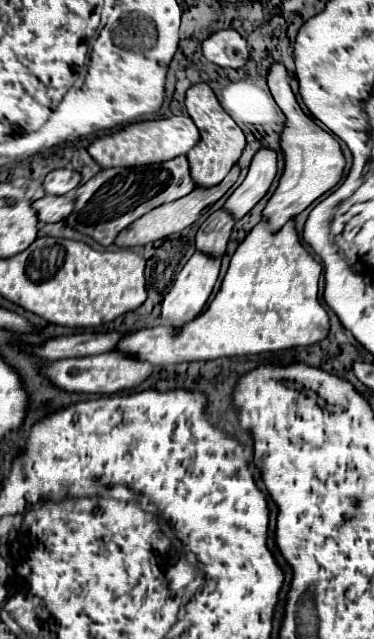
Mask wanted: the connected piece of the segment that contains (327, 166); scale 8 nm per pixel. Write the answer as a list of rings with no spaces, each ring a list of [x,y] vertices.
[[[282,63],[272,65],[272,69],[268,73],[268,87],[272,91],[276,105],[286,115],[284,131],[280,135],[280,149],[284,155],[284,171],[282,171],[282,177],[278,181],[274,195],[268,199],[268,203],[262,211],[262,217],[268,221],[268,227],[272,231],[278,231],[290,219],[294,219],[298,213],[302,213],[308,205],[312,205],[318,197],[322,197],[324,193],[328,193],[332,187],[338,185],[344,165],[346,165],[346,159],[344,159],[338,139],[332,137],[322,127],[318,127],[314,123],[314,119],[308,117],[300,109],[290,85],[288,85],[288,73]]]

